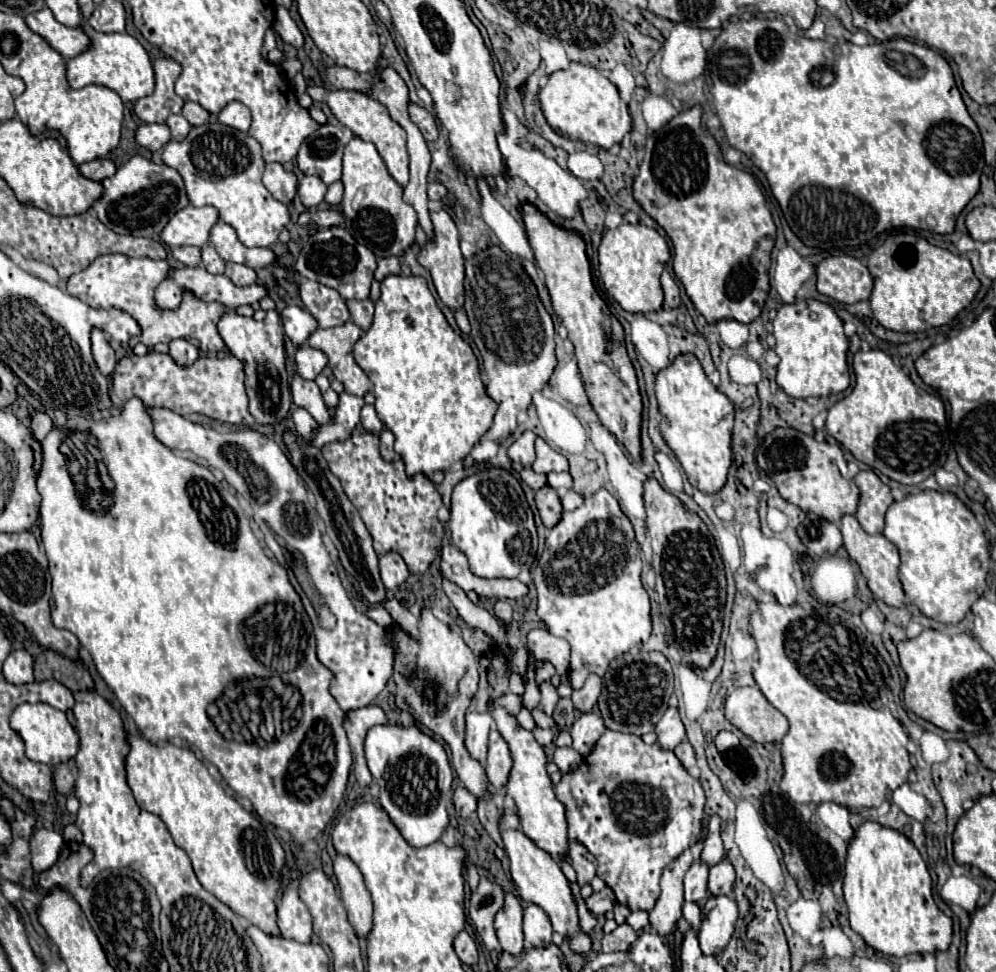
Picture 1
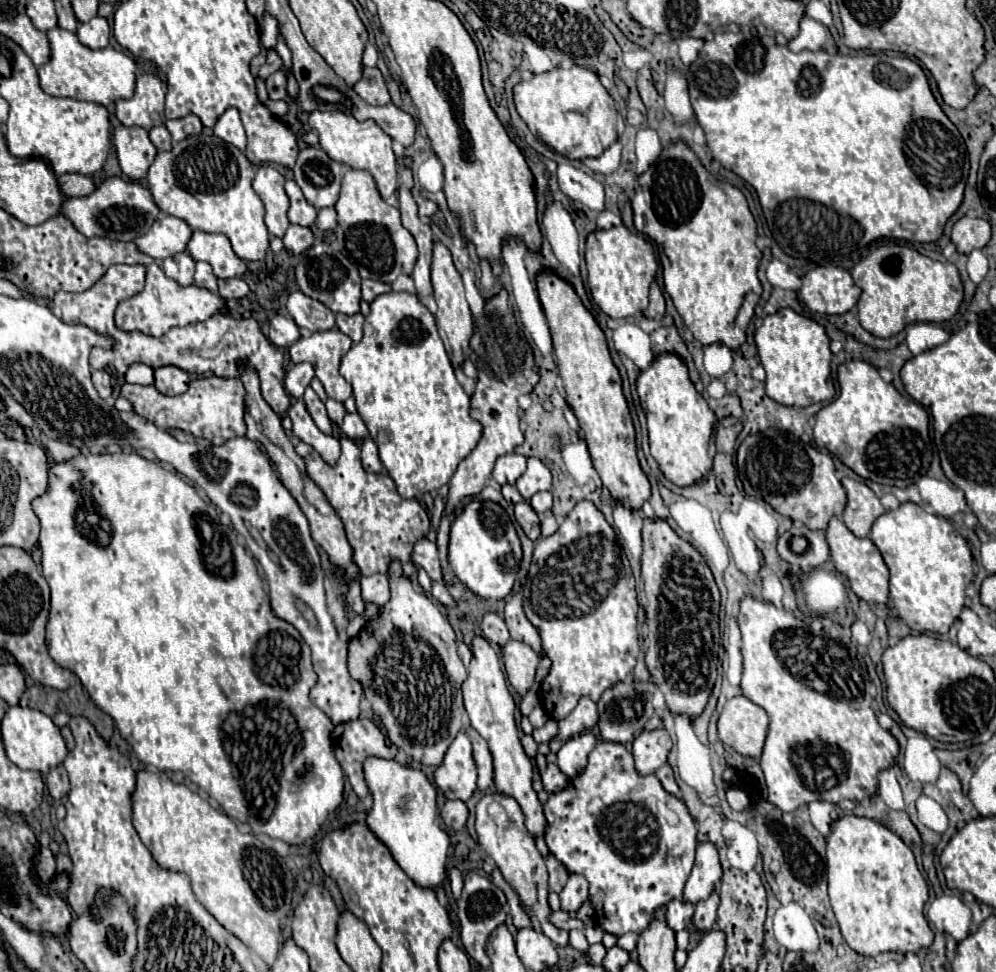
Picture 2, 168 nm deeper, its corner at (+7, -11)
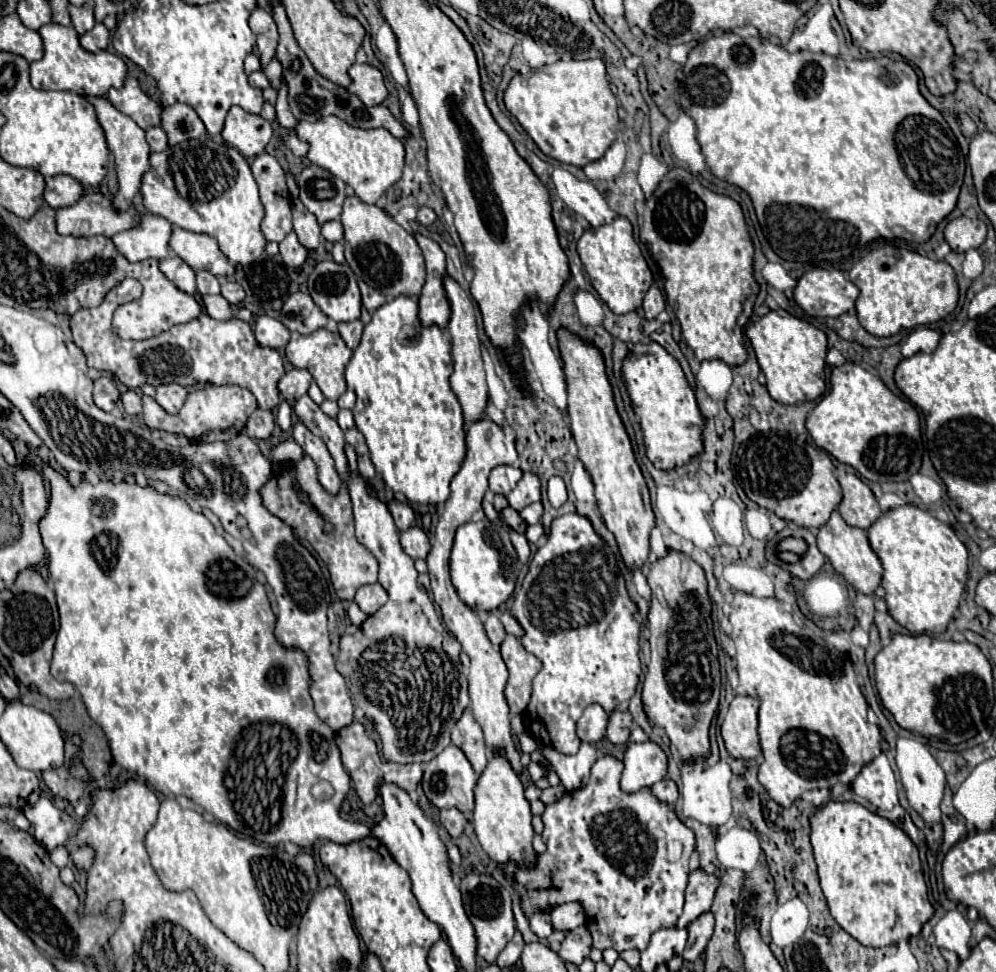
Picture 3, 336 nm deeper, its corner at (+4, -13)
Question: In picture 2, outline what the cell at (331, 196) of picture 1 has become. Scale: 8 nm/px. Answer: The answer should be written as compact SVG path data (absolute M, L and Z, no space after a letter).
M322 208L318 212L318 220L316 226L320 230L334 230L336 228L336 210L334 208Z

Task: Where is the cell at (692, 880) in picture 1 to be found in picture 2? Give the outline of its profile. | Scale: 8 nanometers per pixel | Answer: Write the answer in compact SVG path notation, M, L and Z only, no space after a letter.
M672 900L672 904L666 906L666 924L674 932L680 932L690 924L692 912L694 912L694 904L684 904L684 900Z

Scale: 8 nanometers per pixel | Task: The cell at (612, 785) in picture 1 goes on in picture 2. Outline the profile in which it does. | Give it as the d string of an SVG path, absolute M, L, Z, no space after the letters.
M604 740L598 742L596 748L588 756L586 770L576 780L572 780L562 792L550 794L548 802L544 804L544 816L546 816L546 822L548 822L544 838L546 838L546 844L548 844L550 852L566 866L566 870L570 874L582 874L588 880L588 884L590 884L590 902L594 906L594 918L600 920L600 922L596 922L596 926L600 926L604 932L614 934L614 936L622 936L626 932L642 934L650 926L650 922L654 918L654 912L660 906L666 906L670 900L682 898L682 890L684 890L684 884L686 884L686 880L690 876L690 870L692 870L692 864L694 864L694 850L696 850L696 844L698 844L696 824L692 824L692 816L688 816L688 808L684 808L684 802L680 798L668 794L654 774L652 776L640 776L634 770L632 754L622 744L612 744L612 742L604 742Z

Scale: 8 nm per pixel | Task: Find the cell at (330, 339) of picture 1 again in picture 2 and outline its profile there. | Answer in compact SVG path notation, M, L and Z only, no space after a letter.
M338 328L326 332L312 332L312 336L298 338L290 348L292 362L310 362L316 370L316 378L322 382L326 394L338 402L352 396L352 386L340 376L340 360L350 350L352 340Z

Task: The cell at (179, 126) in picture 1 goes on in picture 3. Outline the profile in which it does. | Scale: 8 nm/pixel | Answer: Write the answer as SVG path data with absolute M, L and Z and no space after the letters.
M155 126L155 128L147 128L145 132L147 132L147 142L149 142L149 146L151 146L153 152L163 152L163 150L167 150L169 140L167 140L167 134L165 134L163 128Z

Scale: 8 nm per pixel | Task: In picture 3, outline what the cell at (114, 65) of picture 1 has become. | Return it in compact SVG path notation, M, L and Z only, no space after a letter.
M55 22L39 28L45 44L45 54L39 62L31 64L31 84L37 90L67 90L75 94L85 94L91 98L101 98L109 88L123 86L127 78L127 64L121 56L101 50L99 54L87 52L79 44L79 36L73 26L59 26Z

